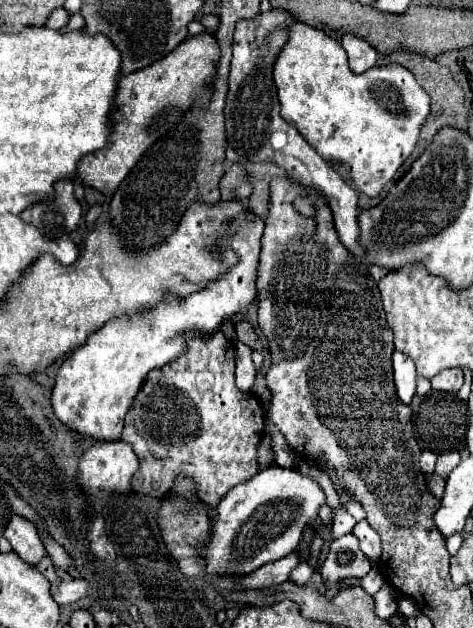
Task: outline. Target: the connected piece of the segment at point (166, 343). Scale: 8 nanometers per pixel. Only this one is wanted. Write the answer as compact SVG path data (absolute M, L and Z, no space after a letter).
M244 212L232 220L232 226L236 228L234 234L226 236L222 244L236 250L240 262L228 270L220 282L214 280L204 290L182 300L174 294L166 294L154 310L138 314L136 318L110 320L60 364L52 390L52 408L64 426L94 440L120 440L124 416L148 372L184 354L184 330L190 330L196 336L208 336L232 314L250 308L256 300L256 270L264 222L250 212Z

